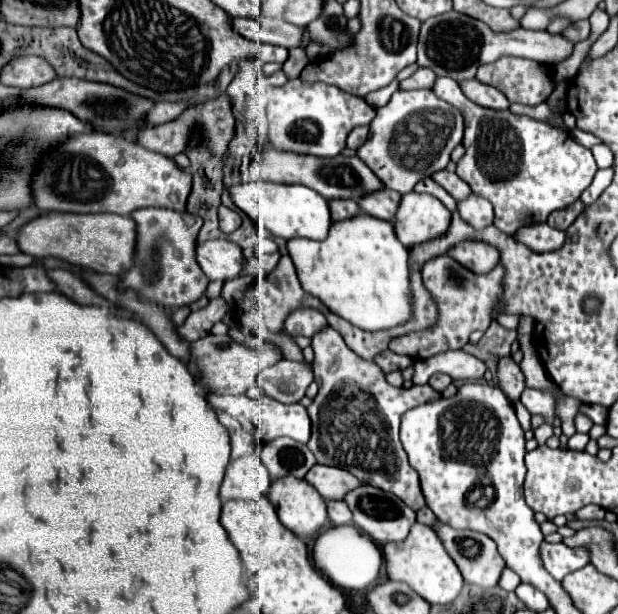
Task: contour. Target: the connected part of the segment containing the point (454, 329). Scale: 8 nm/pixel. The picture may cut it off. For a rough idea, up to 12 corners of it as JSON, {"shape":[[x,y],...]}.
{"shape":[[448,254],[422,266],[440,318],[394,338],[414,360],[464,348],[490,326],[504,292],[502,262],[474,274]]}

